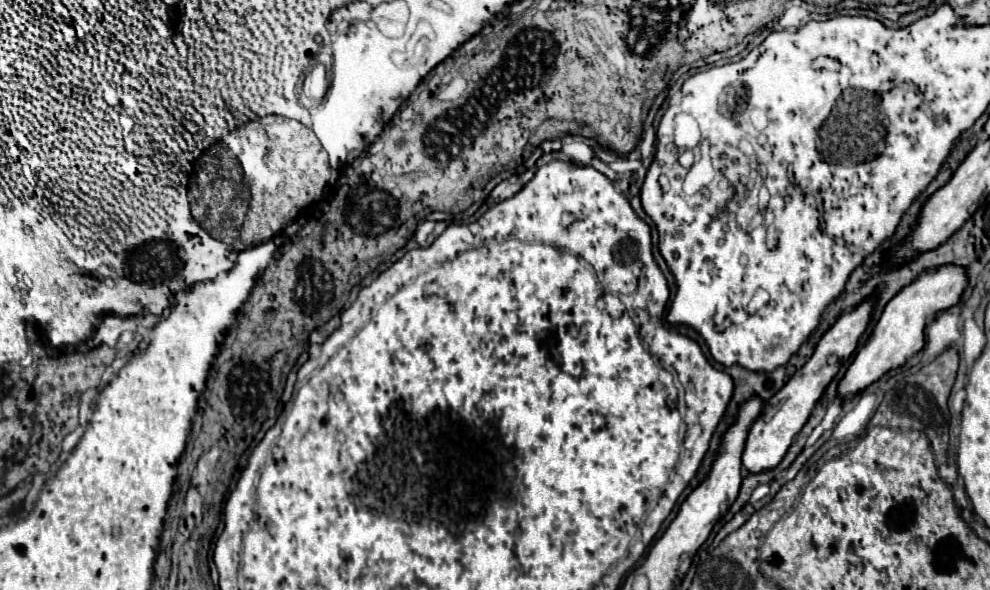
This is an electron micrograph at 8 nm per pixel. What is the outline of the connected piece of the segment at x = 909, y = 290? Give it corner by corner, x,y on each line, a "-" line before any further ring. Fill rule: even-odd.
938,266
936,270
926,270
916,276
914,282
904,286
886,306
876,322
868,342
858,350
854,362
850,364
846,376
842,378
838,392
842,396
850,396
862,392
872,382
876,382
888,370
902,366
910,356
924,348
924,328
926,318
934,316
940,310
946,310
958,304
962,292
968,286
968,274
964,274
964,266

